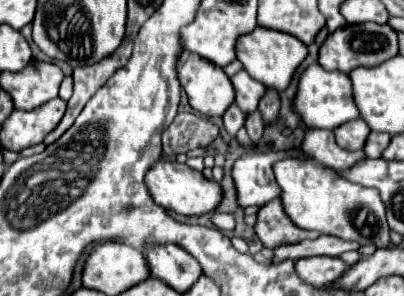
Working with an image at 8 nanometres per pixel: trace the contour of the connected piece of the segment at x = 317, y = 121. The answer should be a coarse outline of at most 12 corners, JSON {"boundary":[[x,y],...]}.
{"boundary":[[302,72],[294,108],[308,128],[360,118],[350,76]]}

